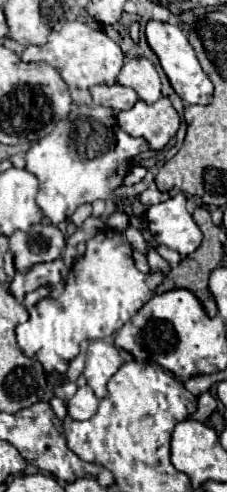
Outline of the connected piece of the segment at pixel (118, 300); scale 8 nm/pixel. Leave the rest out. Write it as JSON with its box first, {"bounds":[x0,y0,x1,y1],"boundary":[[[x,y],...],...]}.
{"bounds":[16,228,164,376],"boundary":[[[110,228],[102,230],[92,240],[88,240],[86,254],[76,260],[76,264],[72,266],[72,270],[64,280],[62,294],[58,298],[42,299],[30,310],[30,318],[16,328],[18,344],[28,358],[38,360],[44,366],[48,376],[64,374],[70,360],[78,354],[78,346],[82,340],[98,340],[112,336],[116,330],[122,328],[122,324],[126,324],[134,316],[134,312],[138,312],[138,308],[142,308],[142,304],[146,304],[146,300],[150,300],[150,296],[154,296],[154,288],[162,280],[164,274],[142,274],[134,266],[132,248],[120,232]]]}

